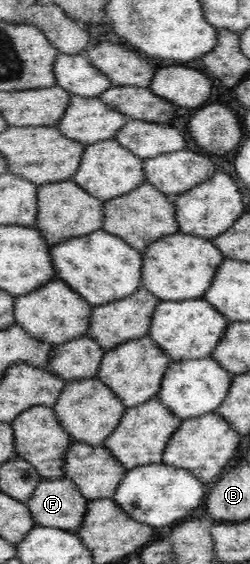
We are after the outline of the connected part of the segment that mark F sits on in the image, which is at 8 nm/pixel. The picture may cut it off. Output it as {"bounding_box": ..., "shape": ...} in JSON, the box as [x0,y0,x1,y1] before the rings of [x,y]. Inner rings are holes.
{"bounding_box":[24,478,88,532],"shape":[[[68,478],[40,480],[36,491],[32,491],[32,497],[26,499],[24,504],[32,512],[32,520],[36,525],[54,527],[69,532],[78,532],[84,523],[84,515],[88,511],[88,498],[80,494],[80,488]]]}

